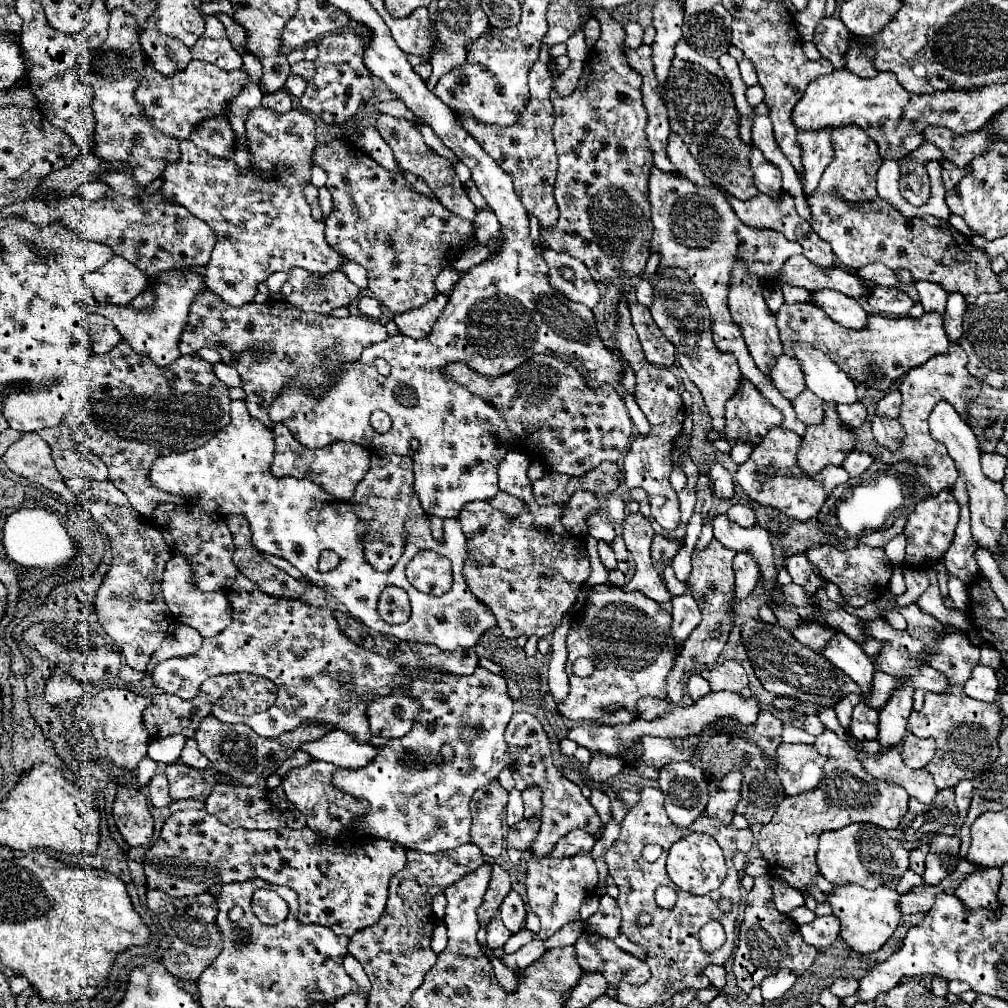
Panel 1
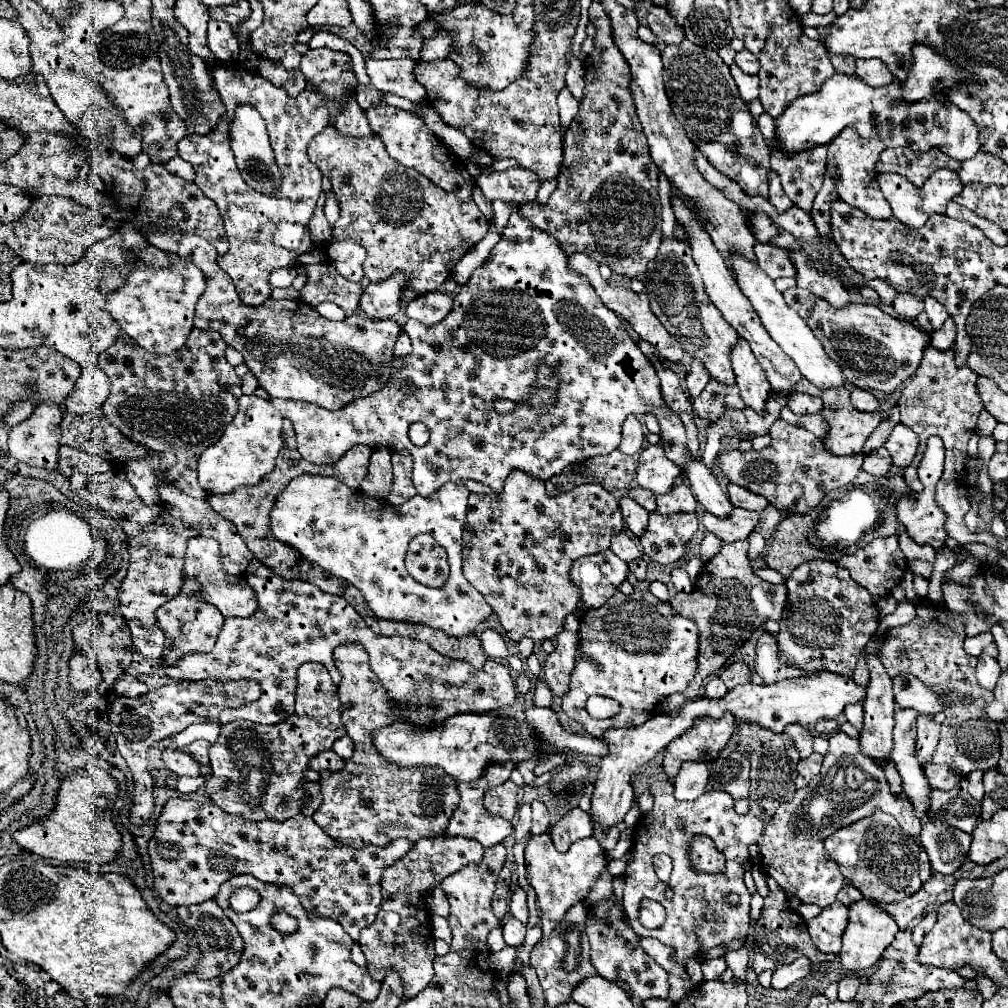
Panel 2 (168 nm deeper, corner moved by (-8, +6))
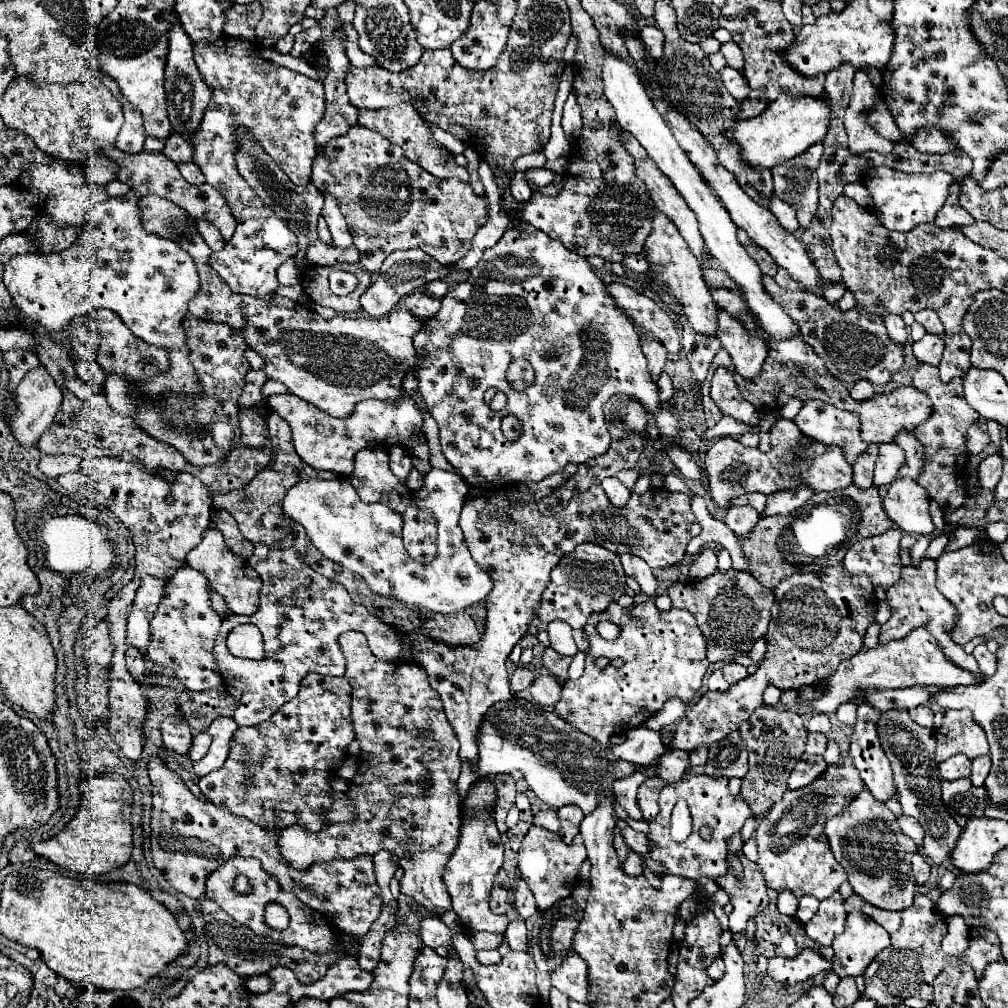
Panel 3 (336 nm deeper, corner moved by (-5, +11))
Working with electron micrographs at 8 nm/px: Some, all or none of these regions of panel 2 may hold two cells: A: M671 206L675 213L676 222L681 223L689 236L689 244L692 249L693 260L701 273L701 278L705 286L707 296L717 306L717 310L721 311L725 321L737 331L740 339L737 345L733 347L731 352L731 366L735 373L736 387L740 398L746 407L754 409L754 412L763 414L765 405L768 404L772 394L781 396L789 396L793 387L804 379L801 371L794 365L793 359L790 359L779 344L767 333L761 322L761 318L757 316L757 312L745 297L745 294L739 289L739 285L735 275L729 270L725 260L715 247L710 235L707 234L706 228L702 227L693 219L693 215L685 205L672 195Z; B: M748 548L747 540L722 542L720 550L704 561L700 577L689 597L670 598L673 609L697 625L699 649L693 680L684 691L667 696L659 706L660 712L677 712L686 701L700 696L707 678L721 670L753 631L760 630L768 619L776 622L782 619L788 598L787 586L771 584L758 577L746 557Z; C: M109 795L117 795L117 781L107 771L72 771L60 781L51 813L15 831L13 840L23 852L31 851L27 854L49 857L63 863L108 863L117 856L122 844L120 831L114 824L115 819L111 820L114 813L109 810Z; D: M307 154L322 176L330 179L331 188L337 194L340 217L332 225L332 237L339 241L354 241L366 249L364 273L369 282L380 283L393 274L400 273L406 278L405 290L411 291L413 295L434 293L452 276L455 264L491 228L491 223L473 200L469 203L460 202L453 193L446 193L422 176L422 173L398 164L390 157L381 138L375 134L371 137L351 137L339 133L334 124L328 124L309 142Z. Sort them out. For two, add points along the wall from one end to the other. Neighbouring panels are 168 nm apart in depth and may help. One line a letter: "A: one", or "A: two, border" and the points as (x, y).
A: two, border (740, 338), (748, 344), (773, 392)
B: one
C: one
D: one

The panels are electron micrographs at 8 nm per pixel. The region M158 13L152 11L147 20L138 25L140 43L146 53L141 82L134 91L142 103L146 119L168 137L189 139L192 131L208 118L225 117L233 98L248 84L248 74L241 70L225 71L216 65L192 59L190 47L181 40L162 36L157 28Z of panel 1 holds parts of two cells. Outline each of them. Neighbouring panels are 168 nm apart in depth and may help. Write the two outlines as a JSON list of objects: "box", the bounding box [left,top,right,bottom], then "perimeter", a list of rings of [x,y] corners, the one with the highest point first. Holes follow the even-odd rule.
[{"box":[138,11,192,76],"perimeter":[[[152,11],[147,20],[138,25],[140,43],[146,53],[146,60],[153,64],[155,71],[165,76],[185,70],[192,60],[190,47],[181,40],[162,36],[157,28],[158,13]]]},{"box":[134,59,248,139],"perimeter":[[[192,59],[185,70],[165,76],[155,71],[153,64],[145,60],[141,82],[134,91],[137,102],[142,103],[146,119],[168,137],[189,139],[192,131],[208,118],[225,117],[233,98],[241,94],[248,84],[248,74],[241,70],[225,71],[216,65]]]}]

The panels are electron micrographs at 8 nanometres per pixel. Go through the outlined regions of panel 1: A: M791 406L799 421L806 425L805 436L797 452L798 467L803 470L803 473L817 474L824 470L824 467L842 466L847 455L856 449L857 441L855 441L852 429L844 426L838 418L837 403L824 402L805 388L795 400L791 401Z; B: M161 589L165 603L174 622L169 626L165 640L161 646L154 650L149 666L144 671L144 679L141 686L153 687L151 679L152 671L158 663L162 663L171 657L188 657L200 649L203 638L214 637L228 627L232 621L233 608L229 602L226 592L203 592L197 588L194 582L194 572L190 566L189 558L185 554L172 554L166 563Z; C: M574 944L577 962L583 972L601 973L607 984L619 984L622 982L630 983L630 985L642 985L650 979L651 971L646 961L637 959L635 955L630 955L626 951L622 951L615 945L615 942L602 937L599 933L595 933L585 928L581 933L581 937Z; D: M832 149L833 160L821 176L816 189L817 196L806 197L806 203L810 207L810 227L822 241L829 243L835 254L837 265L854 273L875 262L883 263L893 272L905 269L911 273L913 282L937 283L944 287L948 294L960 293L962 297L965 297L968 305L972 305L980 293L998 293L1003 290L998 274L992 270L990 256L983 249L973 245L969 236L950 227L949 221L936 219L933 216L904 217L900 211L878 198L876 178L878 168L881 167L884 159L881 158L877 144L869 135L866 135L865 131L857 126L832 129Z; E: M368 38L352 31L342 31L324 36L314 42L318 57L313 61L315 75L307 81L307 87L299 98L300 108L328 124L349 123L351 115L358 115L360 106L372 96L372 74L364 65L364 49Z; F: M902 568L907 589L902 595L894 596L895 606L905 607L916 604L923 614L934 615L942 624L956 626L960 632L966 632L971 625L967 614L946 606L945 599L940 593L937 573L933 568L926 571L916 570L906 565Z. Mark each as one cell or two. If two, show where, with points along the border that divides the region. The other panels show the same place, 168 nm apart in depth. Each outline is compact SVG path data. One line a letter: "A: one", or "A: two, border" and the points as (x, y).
A: two, border (824, 402), (822, 420), (816, 424), (806, 426)
B: two, border (175, 621), (191, 626), (203, 637)
C: one
D: two, border (817, 196), (835, 193), (844, 201), (854, 203), (870, 202), (873, 199), (878, 199)
E: one
F: two, border (926, 571), (929, 583), (916, 599), (916, 603)

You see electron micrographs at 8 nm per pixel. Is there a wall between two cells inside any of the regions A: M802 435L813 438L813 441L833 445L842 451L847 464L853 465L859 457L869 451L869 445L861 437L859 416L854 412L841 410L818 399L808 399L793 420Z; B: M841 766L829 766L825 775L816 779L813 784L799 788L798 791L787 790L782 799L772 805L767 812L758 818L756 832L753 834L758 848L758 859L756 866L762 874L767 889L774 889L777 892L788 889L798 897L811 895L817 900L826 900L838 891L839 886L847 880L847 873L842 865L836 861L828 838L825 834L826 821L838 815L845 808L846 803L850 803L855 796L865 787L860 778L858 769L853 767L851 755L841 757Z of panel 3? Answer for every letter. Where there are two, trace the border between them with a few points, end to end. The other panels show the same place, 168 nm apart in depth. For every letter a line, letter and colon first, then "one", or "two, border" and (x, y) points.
A: one
B: one

